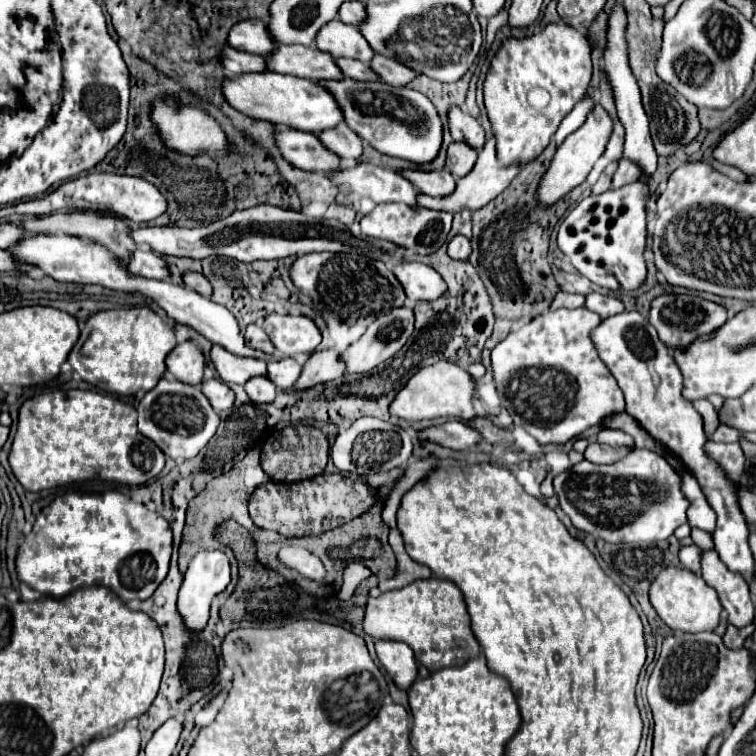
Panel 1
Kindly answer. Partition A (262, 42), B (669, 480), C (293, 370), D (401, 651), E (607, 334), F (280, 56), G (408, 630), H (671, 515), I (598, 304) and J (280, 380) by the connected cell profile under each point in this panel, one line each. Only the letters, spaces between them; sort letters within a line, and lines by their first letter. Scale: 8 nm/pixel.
A
B H
C J
D
E
F
G
I

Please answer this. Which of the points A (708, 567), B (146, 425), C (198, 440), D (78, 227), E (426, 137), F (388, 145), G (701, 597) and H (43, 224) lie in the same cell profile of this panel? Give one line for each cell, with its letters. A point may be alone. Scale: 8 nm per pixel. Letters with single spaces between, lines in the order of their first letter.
A
B C
D H
E F
G

